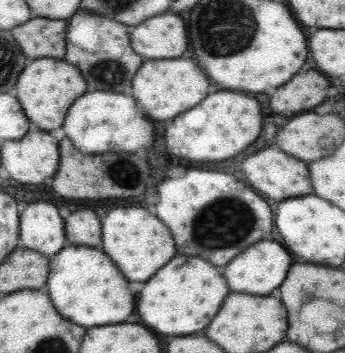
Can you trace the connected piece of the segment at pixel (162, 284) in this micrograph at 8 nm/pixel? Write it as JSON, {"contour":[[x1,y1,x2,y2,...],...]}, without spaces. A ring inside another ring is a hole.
{"contour":[[173,256,155,276,151,276,137,294,137,314,151,330,167,336,185,336,201,332,215,316,229,288,221,272,195,256]]}

